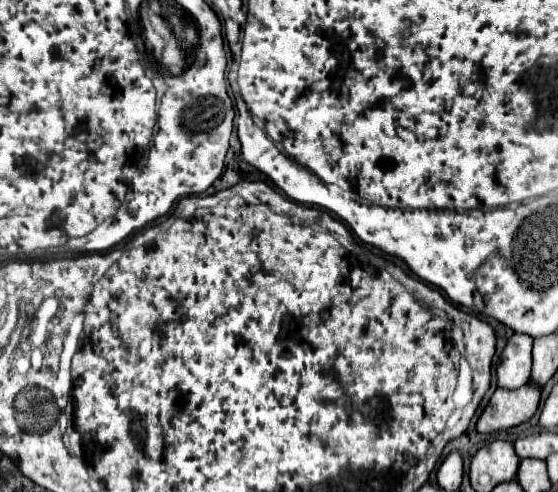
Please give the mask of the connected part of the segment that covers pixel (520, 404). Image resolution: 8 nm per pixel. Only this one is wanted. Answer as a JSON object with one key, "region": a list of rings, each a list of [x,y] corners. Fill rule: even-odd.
{"region":[[[522,386],[520,390],[496,390],[476,422],[476,430],[482,434],[508,430],[530,420],[538,408],[540,390],[536,386]]]}

